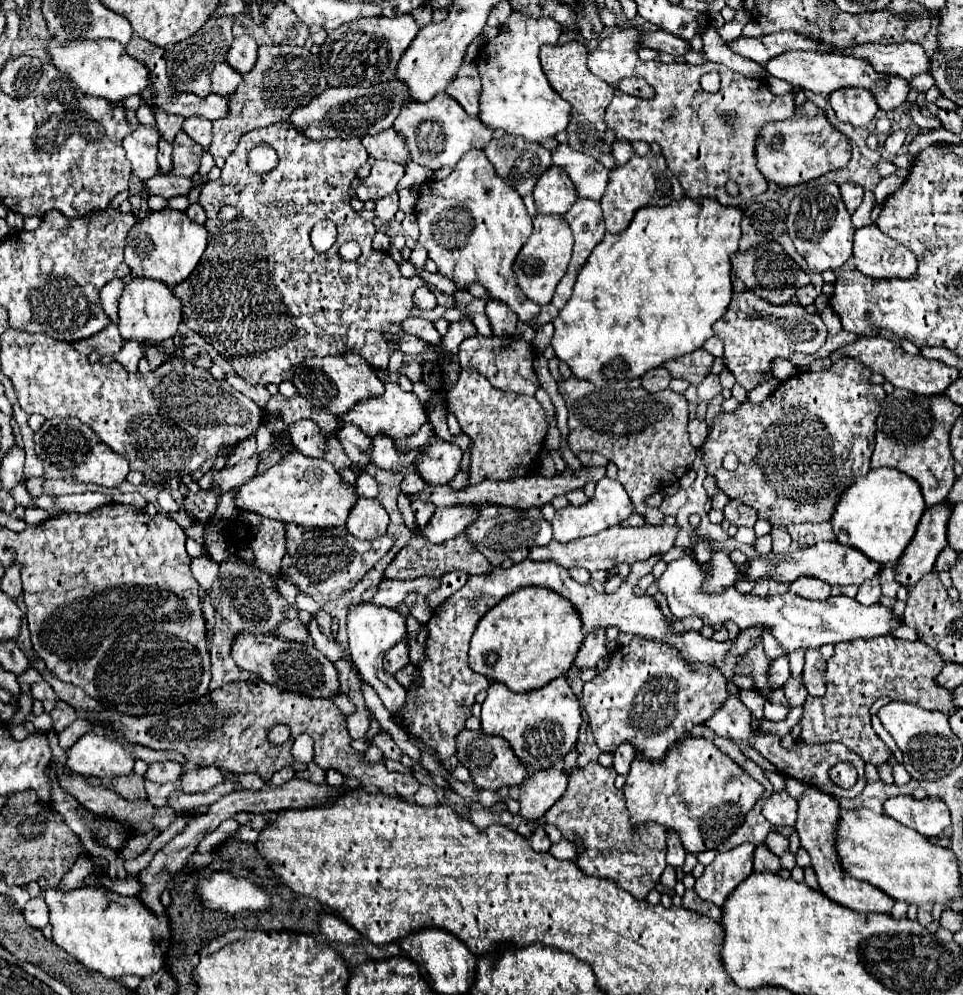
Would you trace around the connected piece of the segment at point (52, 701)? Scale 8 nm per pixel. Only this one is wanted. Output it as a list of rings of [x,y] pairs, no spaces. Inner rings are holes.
[[[46,681],[34,683],[34,685],[32,685],[32,695],[34,695],[38,701],[42,701],[42,705],[44,705],[46,713],[52,713],[52,709],[54,709],[54,705],[56,705],[58,697],[56,697],[54,689],[52,689]]]

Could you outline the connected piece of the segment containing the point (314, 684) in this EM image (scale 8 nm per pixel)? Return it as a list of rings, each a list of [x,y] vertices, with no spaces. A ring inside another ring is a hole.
[[[240,633],[232,643],[232,657],[240,669],[258,673],[264,681],[278,685],[284,691],[294,691],[294,693],[312,695],[312,697],[342,695],[338,671],[334,663],[326,655],[322,655],[312,645],[312,641],[298,643],[298,641],[286,641],[272,635]]]

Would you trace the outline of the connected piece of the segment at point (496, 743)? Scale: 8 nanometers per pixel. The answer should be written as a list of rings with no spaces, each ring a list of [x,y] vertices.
[[[462,731],[458,735],[458,759],[464,767],[470,769],[470,773],[474,775],[474,783],[480,789],[490,789],[496,791],[502,785],[512,787],[512,785],[522,785],[524,779],[528,777],[528,769],[526,765],[522,765],[518,761],[518,757],[514,757],[514,751],[510,749],[510,743],[502,737],[496,735],[486,735],[482,731]]]

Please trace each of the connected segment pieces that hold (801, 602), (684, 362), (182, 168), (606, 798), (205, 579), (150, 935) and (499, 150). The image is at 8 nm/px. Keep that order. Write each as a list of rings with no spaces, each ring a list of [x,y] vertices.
[[[682,557],[668,563],[666,573],[656,583],[658,591],[666,595],[674,619],[682,621],[686,617],[700,617],[704,625],[710,625],[714,629],[722,627],[726,621],[734,621],[742,631],[762,625],[766,633],[776,637],[778,645],[786,653],[798,649],[818,649],[822,645],[836,645],[840,641],[892,635],[892,631],[904,625],[902,617],[898,617],[892,609],[884,607],[882,603],[866,607],[846,595],[828,597],[826,601],[810,601],[794,593],[758,597],[752,593],[738,593],[734,585],[732,589],[724,589],[722,593],[702,593],[702,581],[706,581],[706,573],[700,571],[700,565],[692,557]]]
[[[698,349],[690,355],[682,355],[676,359],[670,359],[664,363],[664,367],[668,369],[668,373],[674,379],[686,379],[692,385],[700,385],[702,379],[710,373],[712,363],[714,363],[714,355],[710,355],[704,349]]]
[[[180,131],[174,139],[174,153],[172,153],[172,173],[182,177],[192,177],[200,167],[200,157],[204,149],[192,141],[184,131]]]
[[[588,763],[570,775],[565,793],[546,811],[544,821],[556,825],[568,841],[576,837],[586,839],[576,861],[584,873],[612,879],[636,899],[644,899],[656,887],[666,867],[666,829],[652,821],[634,825],[626,809],[624,791],[616,789],[614,781],[616,773],[612,767]]]
[[[196,557],[192,559],[192,575],[196,577],[196,581],[200,583],[200,587],[204,591],[210,589],[210,585],[214,585],[216,577],[218,577],[218,563],[214,563],[210,557]]]
[[[48,885],[44,887],[50,925],[54,927],[52,941],[88,969],[118,979],[124,975],[150,977],[162,967],[160,941],[170,937],[170,921],[166,915],[158,917],[138,897],[124,897],[114,891],[80,887],[62,893]]]
[[[504,135],[502,139],[492,139],[484,153],[496,173],[522,197],[532,195],[536,181],[552,165],[550,151],[522,137]]]

